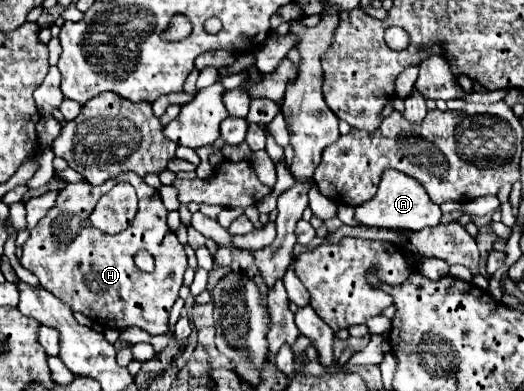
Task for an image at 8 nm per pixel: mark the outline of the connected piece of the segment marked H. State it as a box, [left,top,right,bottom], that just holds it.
[21,172,187,336]

